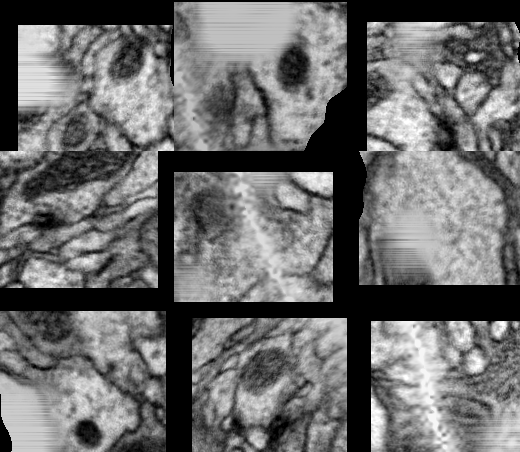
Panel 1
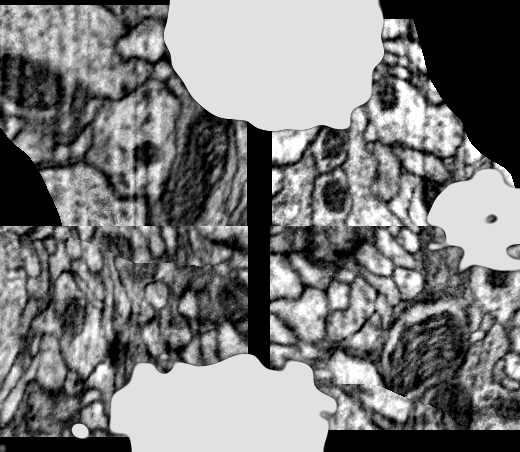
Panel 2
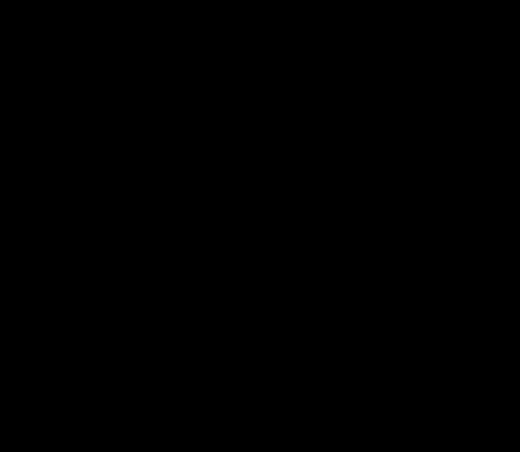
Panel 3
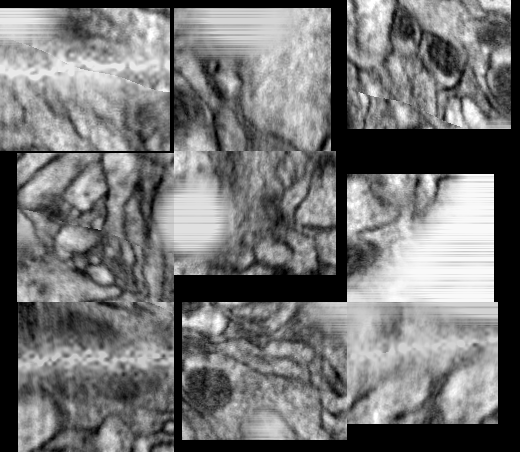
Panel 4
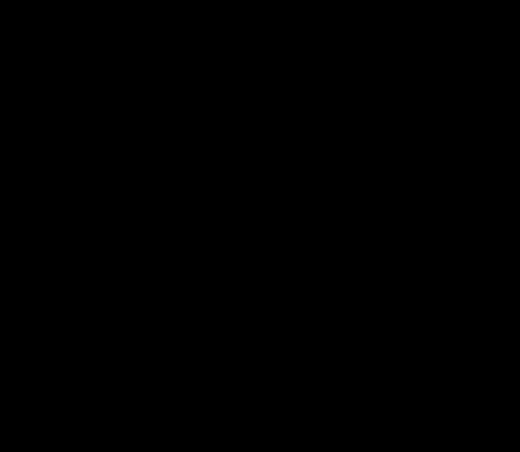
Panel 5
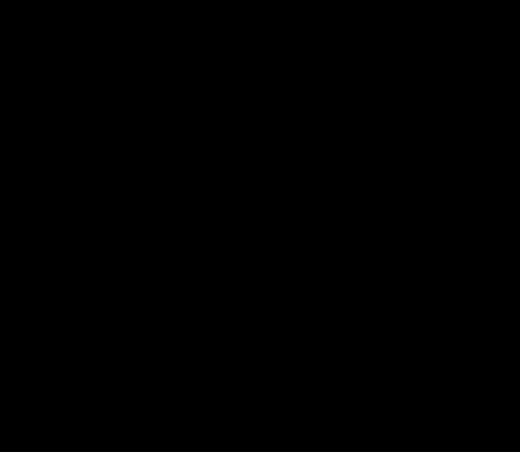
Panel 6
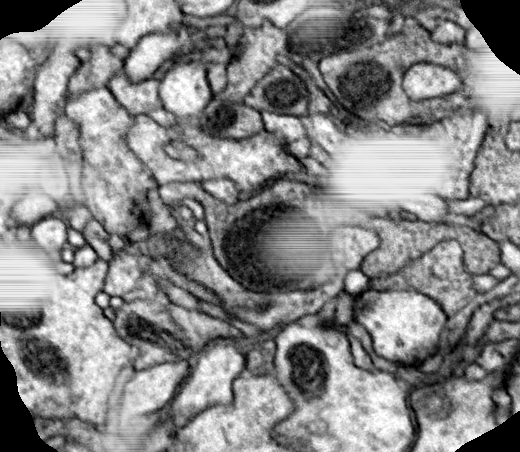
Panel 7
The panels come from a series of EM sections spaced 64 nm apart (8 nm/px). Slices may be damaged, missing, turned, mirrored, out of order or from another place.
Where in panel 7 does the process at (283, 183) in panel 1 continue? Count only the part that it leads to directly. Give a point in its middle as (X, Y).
(225, 191)

